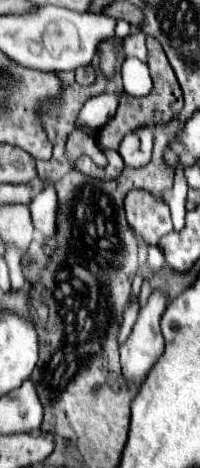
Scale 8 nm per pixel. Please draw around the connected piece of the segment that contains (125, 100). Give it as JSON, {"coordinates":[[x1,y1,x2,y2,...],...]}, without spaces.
{"coordinates":[[148,36,148,64,150,64,150,74,152,74,152,82,154,82,154,88,150,90,148,96,142,96,142,98,134,98,126,92,120,94,120,106,118,106,118,112,112,120,108,120,100,130,98,130,98,142,102,148,112,148,112,150,118,150,122,138,132,132,132,130,138,130,142,126,158,126,158,124,168,124,172,118,178,118,182,106,184,106,184,98,182,98,182,88,176,80,176,74,160,46,160,42,154,42,154,38]]}

